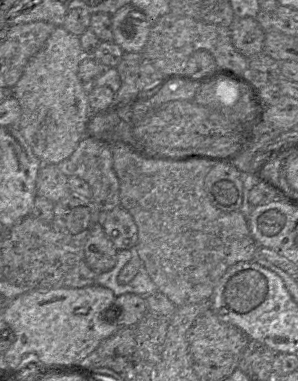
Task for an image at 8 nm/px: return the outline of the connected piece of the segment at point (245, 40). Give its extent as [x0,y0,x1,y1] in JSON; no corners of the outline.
[230,17,265,58]

